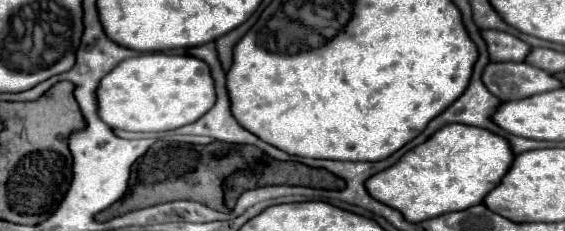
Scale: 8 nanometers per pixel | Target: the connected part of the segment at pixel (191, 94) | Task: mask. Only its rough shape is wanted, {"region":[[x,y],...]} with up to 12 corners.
{"region":[[147,53],[103,77],[111,129],[159,133],[215,105],[193,55]]}

